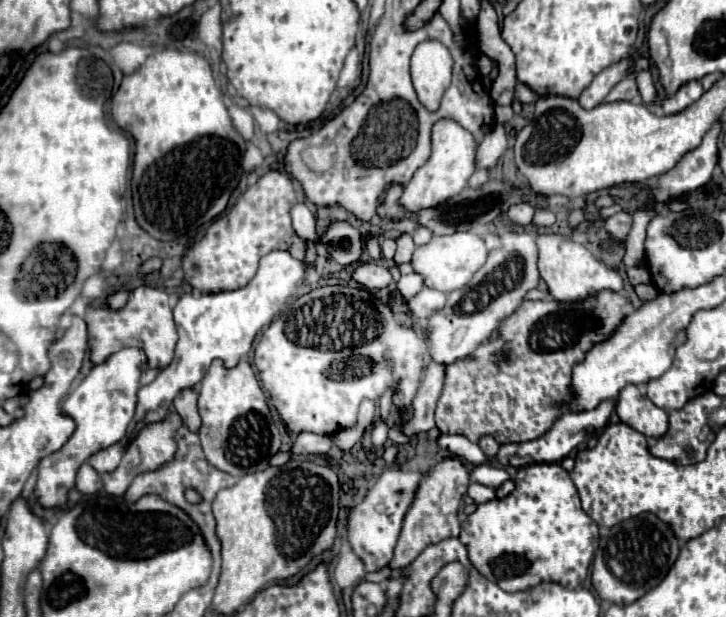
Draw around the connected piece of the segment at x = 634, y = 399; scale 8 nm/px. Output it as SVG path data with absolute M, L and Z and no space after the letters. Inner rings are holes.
M628 384L620 392L616 412L624 424L642 432L648 438L660 438L668 430L666 410L654 406L644 390L636 384Z

